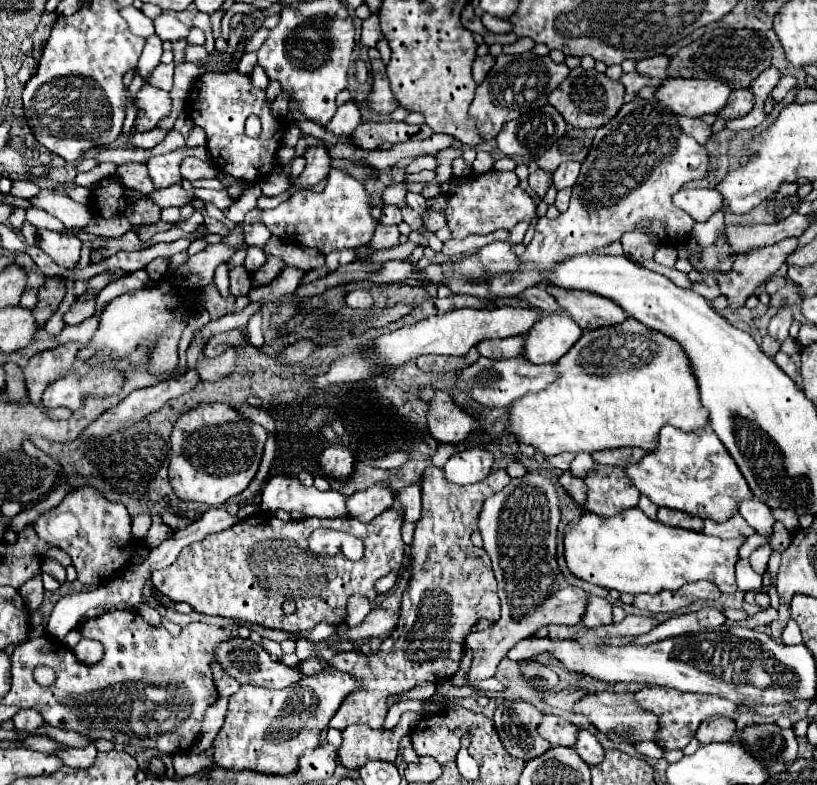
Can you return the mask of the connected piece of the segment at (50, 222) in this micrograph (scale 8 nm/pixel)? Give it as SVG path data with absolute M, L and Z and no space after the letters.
M29 206L27 208L27 222L31 222L35 228L43 228L43 230L55 230L55 232L63 232L65 230L61 220L57 220L55 216L47 214L45 210L41 210L37 206Z

